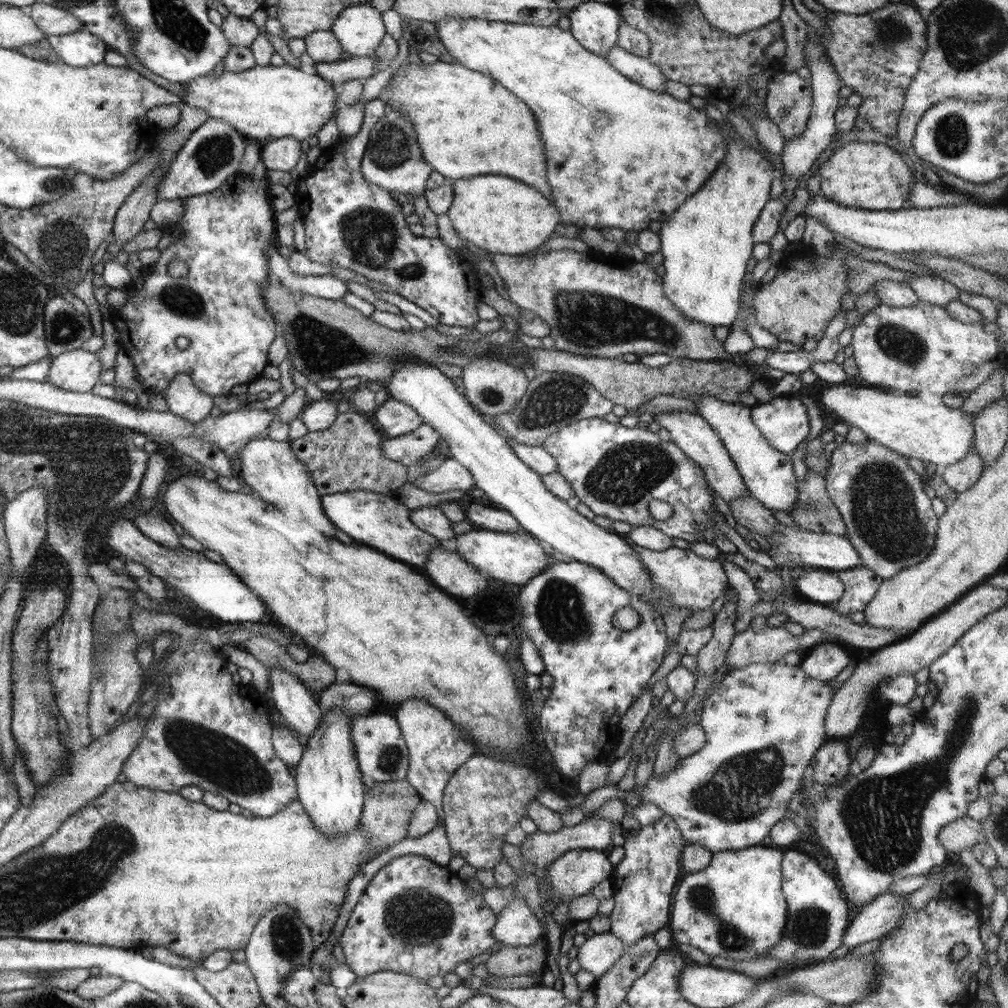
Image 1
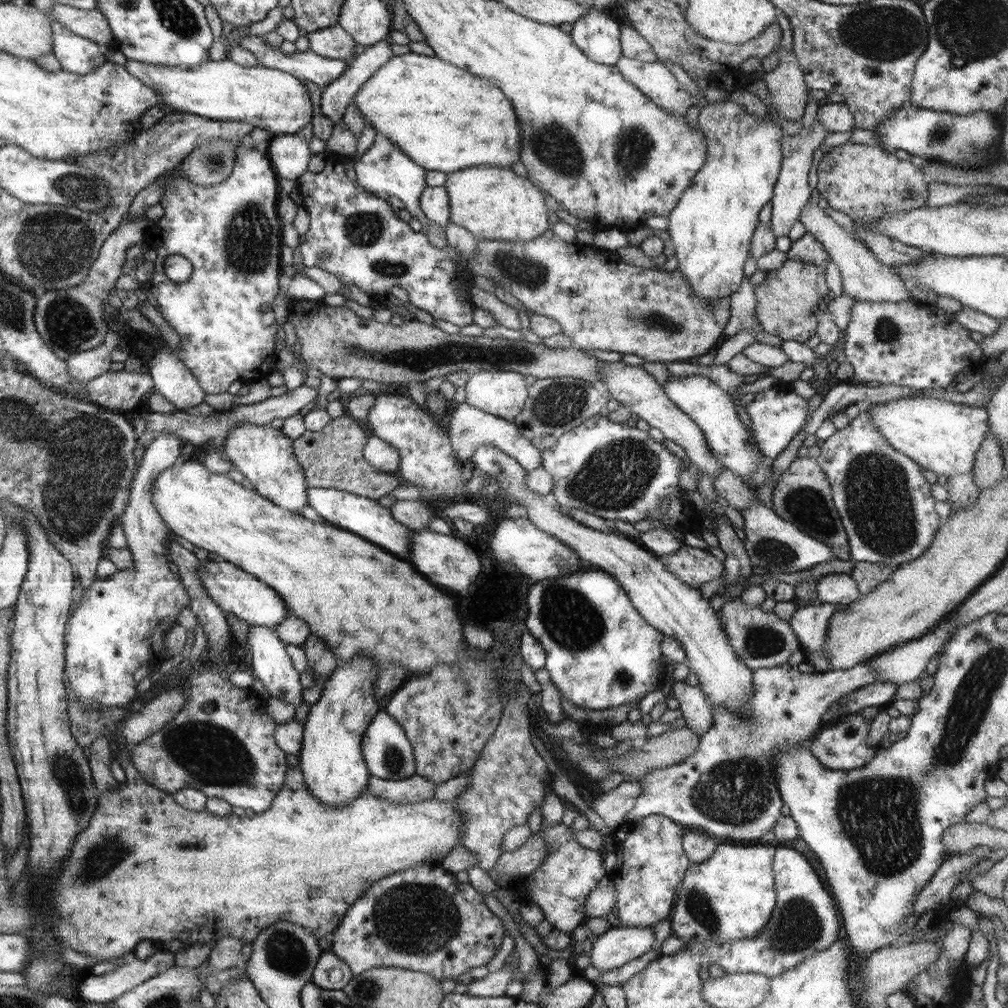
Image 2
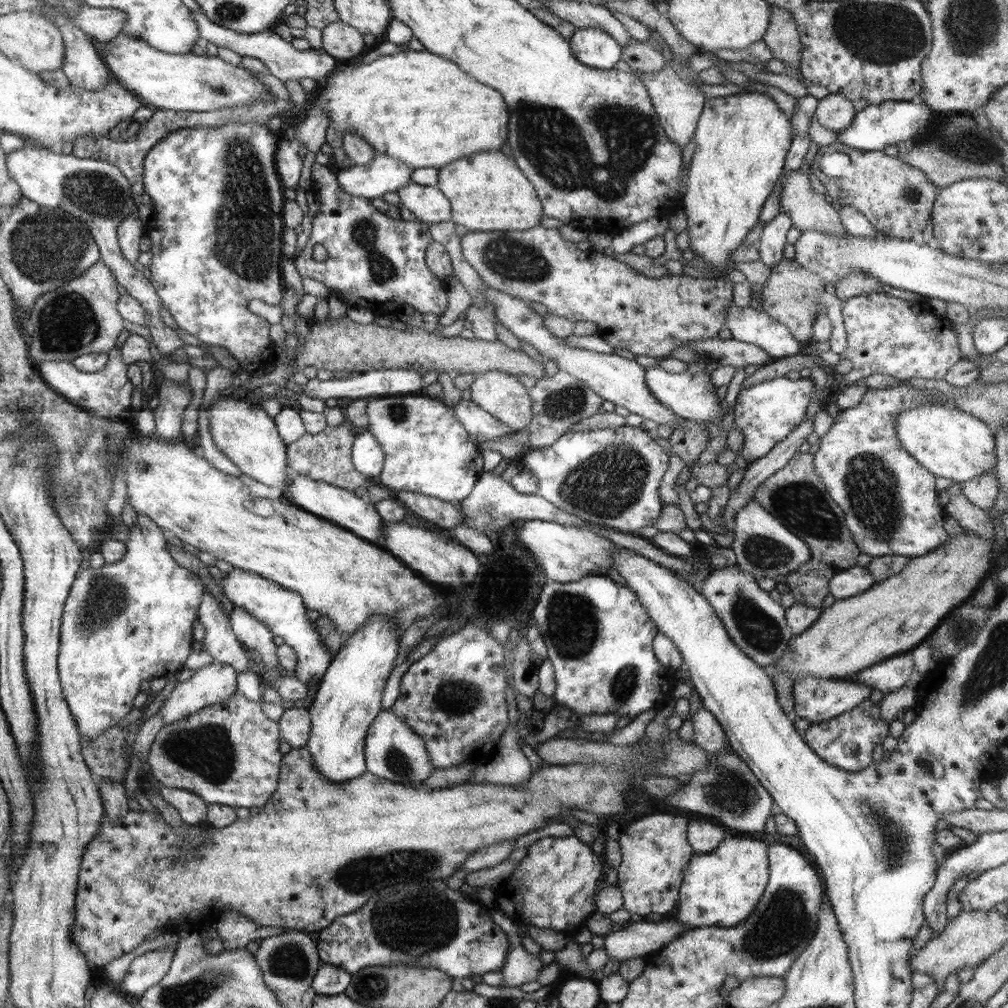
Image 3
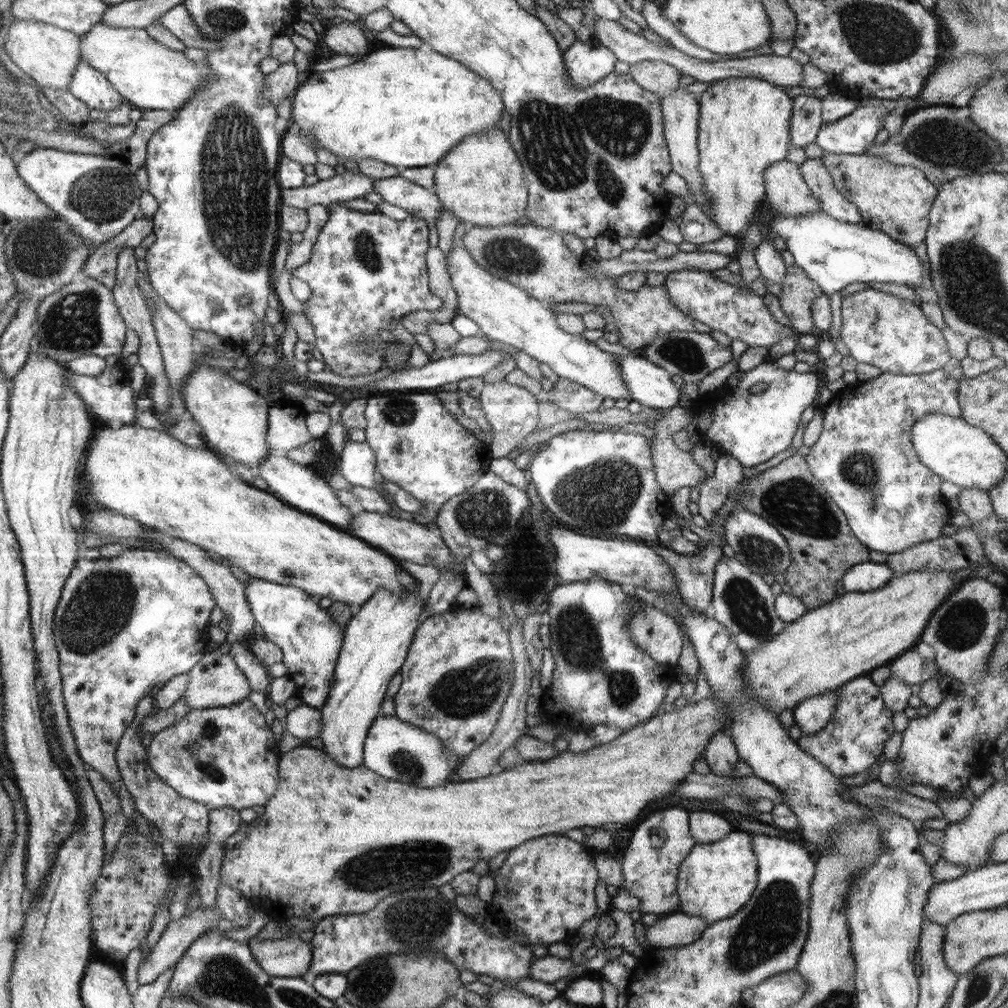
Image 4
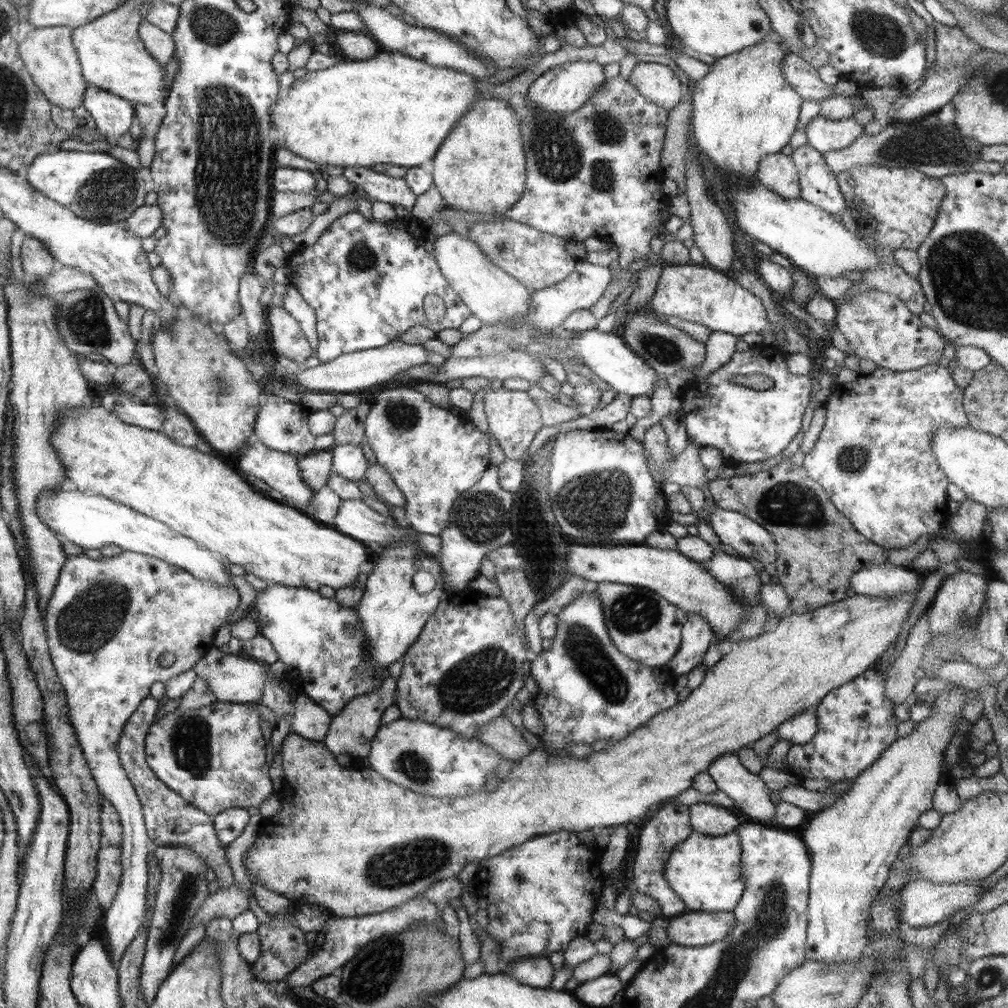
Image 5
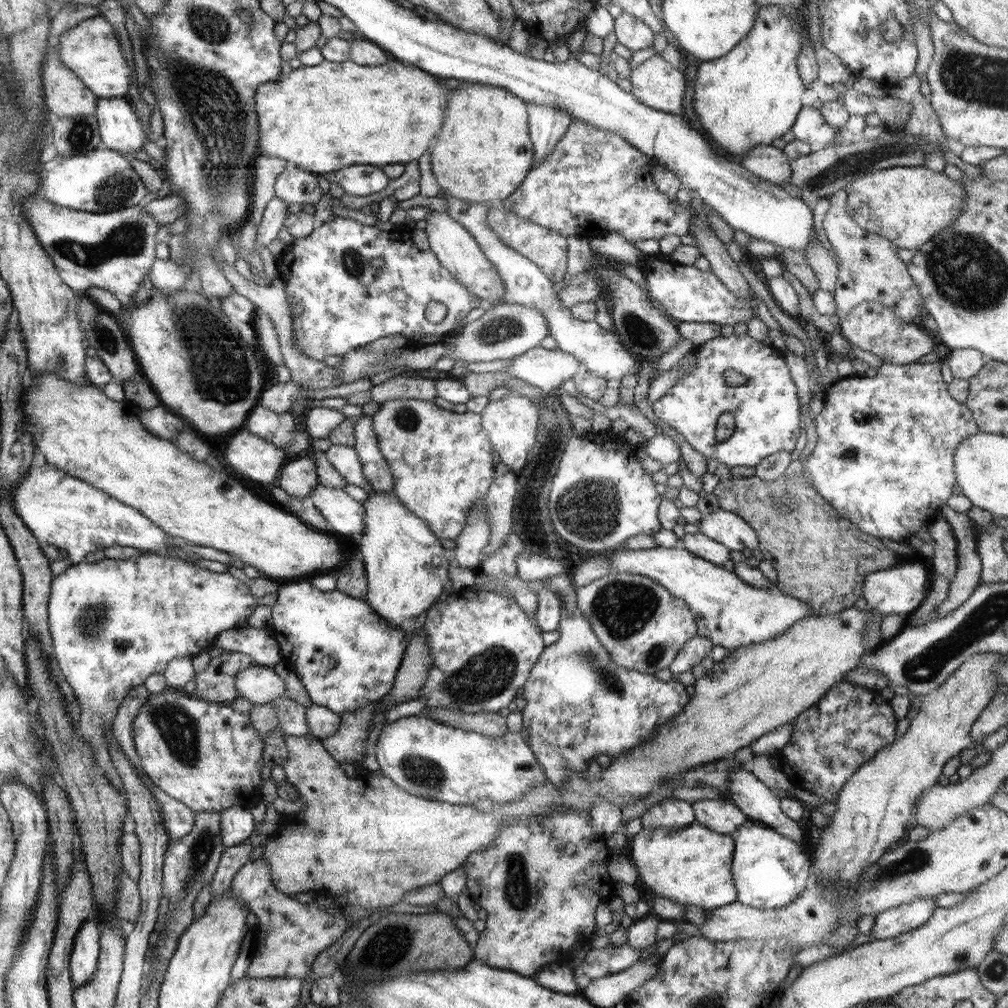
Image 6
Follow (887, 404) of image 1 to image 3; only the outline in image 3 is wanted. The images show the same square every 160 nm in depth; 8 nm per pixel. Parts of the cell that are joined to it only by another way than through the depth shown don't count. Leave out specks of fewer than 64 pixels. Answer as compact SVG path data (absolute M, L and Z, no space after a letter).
M951 405L912 407L896 417L894 426L902 448L936 477L950 479L954 483L966 483L972 478L994 471L996 467L993 431L982 420L954 409Z

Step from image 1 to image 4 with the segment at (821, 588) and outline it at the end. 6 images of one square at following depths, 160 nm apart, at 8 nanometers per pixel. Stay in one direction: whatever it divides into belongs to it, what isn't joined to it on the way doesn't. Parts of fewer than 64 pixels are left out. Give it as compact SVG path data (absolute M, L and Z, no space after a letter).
M868 561L848 569L842 577L842 584L847 592L868 593L884 588L895 575L886 563Z

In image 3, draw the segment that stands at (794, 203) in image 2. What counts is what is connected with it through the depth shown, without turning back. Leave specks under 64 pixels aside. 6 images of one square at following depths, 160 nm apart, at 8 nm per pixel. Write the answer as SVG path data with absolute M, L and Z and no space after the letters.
M781 211L763 226L759 238L759 260L770 268L785 259L783 250L787 244L786 234L793 225L788 215Z

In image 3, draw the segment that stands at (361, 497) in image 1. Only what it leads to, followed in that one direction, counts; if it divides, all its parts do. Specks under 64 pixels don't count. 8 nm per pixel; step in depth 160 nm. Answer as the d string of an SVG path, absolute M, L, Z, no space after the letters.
M293 474L293 477L290 478L290 482L288 482L287 487L285 488L286 494L283 496L287 497L287 494L291 496L291 500L293 500L293 504L295 504L296 507L300 507L302 510L307 510L310 512L310 514L319 515L320 518L327 519L328 522L335 523L336 526L344 527L344 530L351 531L352 534L356 534L359 536L359 538L366 539L367 542L374 543L375 545L381 545L382 540L384 540L384 537L382 537L382 525L384 525L383 520L380 518L379 512L376 510L375 503L367 502L365 499L358 497L354 491L344 490L343 487L337 487L332 486L332 483L326 483L326 482L318 482L316 480L312 480L312 478L306 478L306 476L296 476Z

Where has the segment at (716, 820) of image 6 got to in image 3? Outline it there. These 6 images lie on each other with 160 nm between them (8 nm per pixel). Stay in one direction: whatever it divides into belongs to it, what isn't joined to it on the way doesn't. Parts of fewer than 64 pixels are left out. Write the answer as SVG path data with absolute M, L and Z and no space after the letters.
M692 819L687 826L688 842L696 853L709 853L716 850L716 847L726 838L730 832L720 824L708 819Z

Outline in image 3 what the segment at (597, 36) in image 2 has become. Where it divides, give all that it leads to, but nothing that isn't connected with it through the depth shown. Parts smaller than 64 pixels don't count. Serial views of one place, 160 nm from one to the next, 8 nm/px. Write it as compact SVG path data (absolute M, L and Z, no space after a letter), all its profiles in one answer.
M576 28L569 43L574 58L590 68L614 69L622 57L621 46L599 28Z

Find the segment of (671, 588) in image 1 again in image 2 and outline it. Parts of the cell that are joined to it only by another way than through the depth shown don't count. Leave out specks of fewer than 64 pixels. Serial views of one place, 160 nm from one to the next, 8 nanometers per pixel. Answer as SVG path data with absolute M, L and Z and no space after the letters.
M685 543L674 554L654 554L663 565L682 582L697 589L701 584L722 575L725 567L710 552L687 546Z

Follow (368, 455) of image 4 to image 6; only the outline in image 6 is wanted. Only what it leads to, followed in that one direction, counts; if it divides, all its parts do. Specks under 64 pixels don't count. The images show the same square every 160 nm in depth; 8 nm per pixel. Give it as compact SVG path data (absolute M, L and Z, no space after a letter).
M332 445L325 451L330 465L350 484L364 488L367 493L374 489L364 478L362 462L358 453L350 446Z

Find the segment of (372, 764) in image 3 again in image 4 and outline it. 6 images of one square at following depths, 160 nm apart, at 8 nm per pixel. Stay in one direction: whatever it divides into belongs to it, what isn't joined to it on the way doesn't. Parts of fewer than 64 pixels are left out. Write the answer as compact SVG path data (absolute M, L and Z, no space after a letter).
M378 714L372 721L363 746L364 766L384 778L418 788L436 788L448 784L461 760L463 757L447 749L435 734L384 714Z

